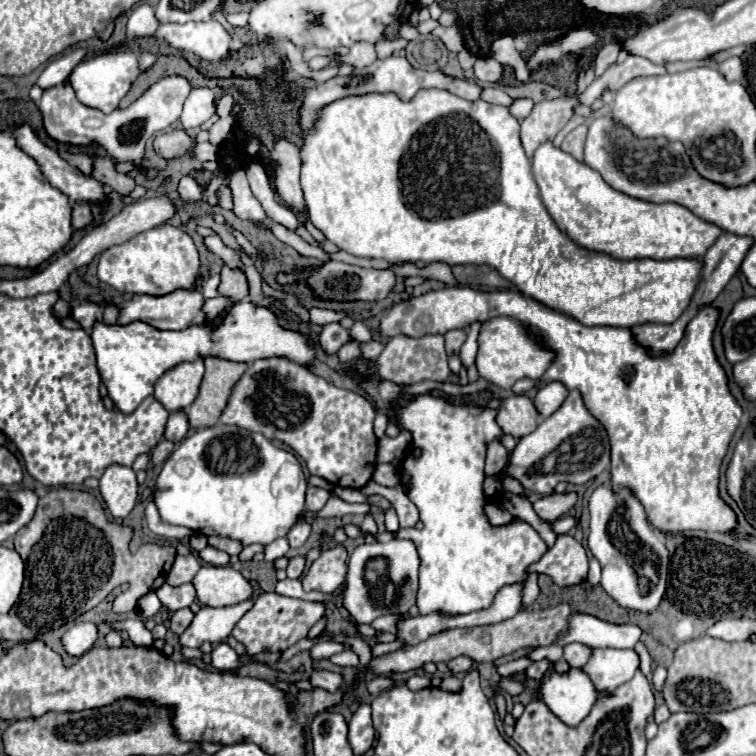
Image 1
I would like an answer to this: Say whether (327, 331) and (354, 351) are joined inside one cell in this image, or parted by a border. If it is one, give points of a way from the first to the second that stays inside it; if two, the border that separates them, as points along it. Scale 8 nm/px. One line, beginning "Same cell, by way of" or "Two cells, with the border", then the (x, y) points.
Two cells, with the border (335, 356), (338, 354), (338, 351), (350, 340), (350, 336)

